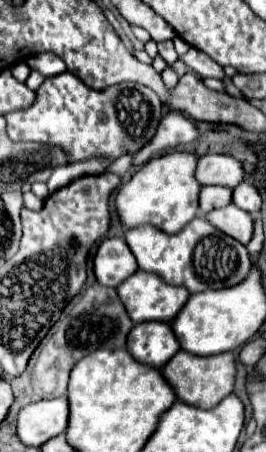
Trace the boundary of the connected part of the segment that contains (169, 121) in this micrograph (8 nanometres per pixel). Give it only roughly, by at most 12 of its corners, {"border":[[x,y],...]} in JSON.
{"border":[[169,108],[135,166],[199,138],[193,120]]}

